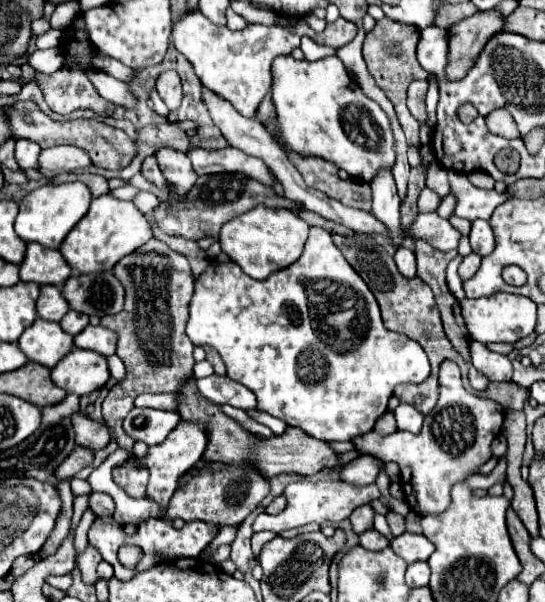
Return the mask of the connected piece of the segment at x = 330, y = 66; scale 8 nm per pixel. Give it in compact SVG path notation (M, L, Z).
M277 56L273 60L273 88L271 88L273 104L279 114L281 140L291 150L305 156L319 156L335 162L341 170L347 170L349 176L369 182L373 174L381 166L393 166L393 136L389 128L389 120L377 102L369 100L359 84L349 76L343 62L337 56L327 56L315 62L295 60L293 56Z

